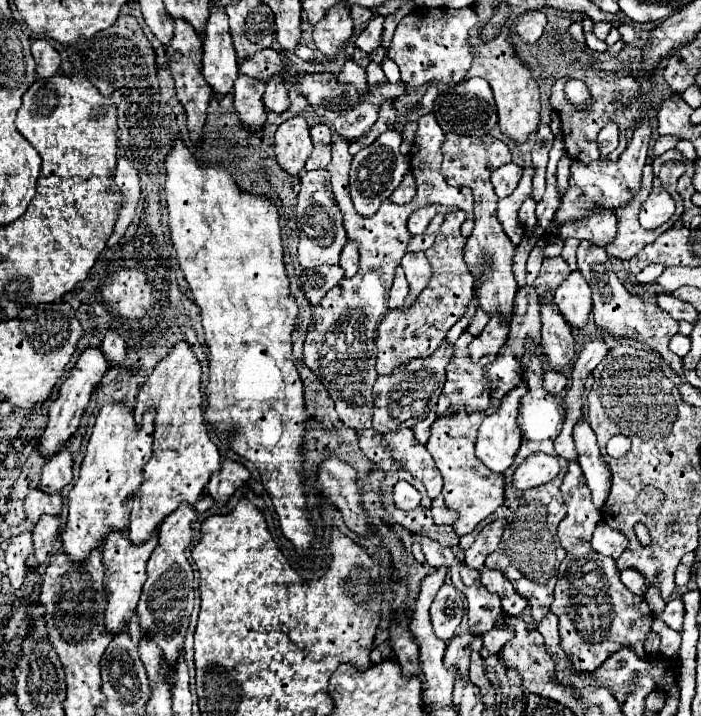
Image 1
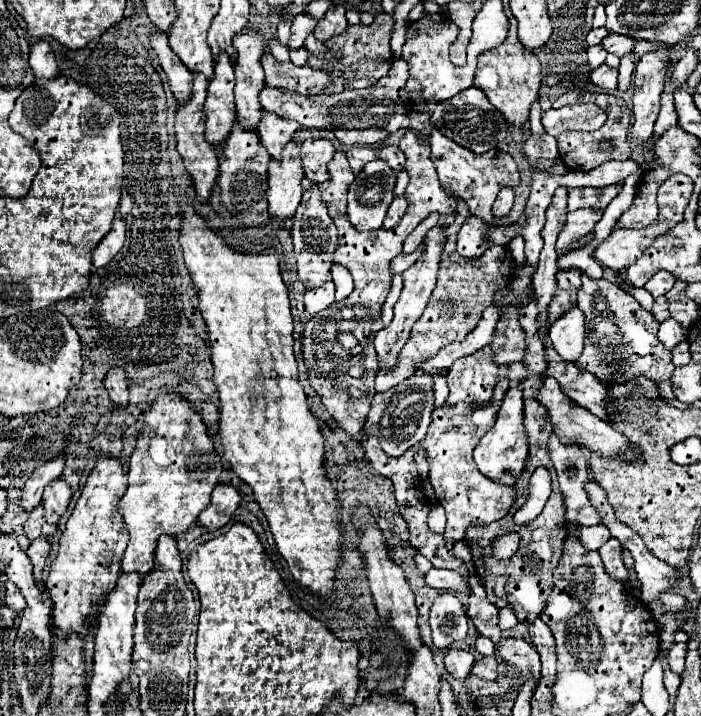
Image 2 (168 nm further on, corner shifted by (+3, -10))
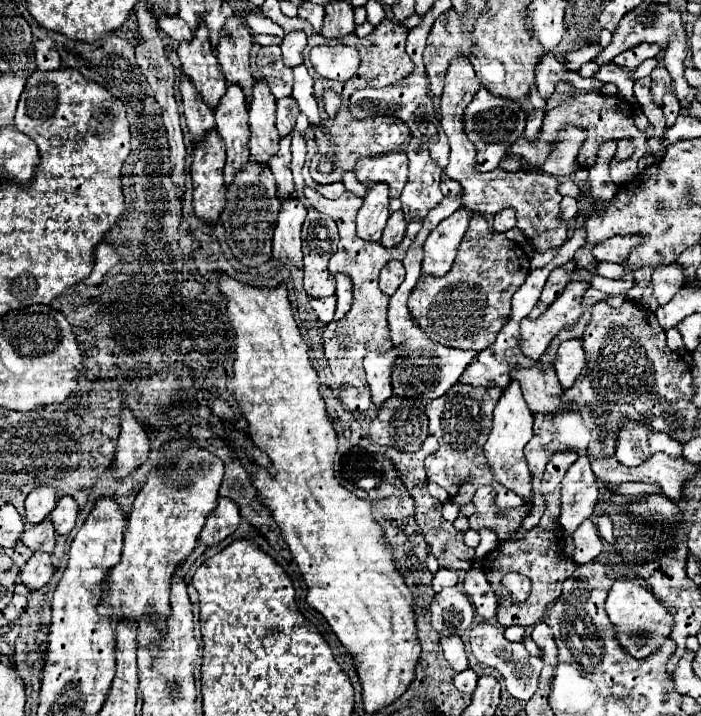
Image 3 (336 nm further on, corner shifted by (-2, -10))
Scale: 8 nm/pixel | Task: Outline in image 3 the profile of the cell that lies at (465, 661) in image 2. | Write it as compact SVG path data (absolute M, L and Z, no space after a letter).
M451 635L451 637L441 637L441 649L445 653L445 659L449 661L449 665L461 673L465 669L469 669L469 661L467 661L467 655L465 655L465 645L461 641L459 635Z

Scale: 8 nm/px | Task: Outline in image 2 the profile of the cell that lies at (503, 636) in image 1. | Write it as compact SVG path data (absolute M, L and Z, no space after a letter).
M484 657L484 659L480 659L478 663L474 663L472 673L476 677L480 677L480 679L494 681L496 675L498 675L498 659L496 657Z

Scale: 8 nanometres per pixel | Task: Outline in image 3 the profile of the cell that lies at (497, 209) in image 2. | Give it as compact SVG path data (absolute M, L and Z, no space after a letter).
M501 209L493 217L493 229L499 233L505 233L515 227L515 211L513 209Z

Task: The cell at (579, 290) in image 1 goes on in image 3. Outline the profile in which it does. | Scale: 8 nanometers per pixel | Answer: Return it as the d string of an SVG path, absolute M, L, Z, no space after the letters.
M581 339L563 341L559 345L559 353L555 359L555 373L563 389L569 389L571 383L579 377L581 369L585 367L585 351Z

